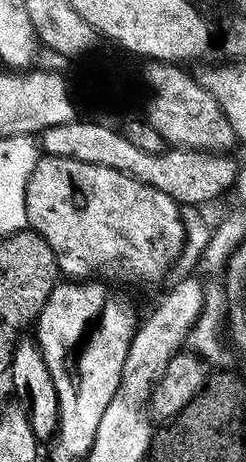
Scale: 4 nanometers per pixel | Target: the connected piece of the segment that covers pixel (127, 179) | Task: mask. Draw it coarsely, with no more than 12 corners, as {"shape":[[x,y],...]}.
{"shape":[[44,155],[27,226],[61,276],[156,283],[181,204],[118,169]]}

